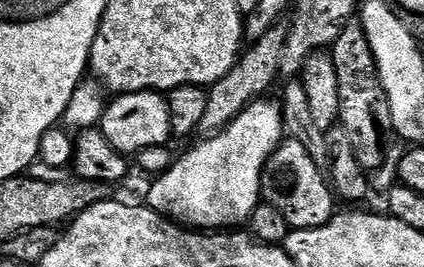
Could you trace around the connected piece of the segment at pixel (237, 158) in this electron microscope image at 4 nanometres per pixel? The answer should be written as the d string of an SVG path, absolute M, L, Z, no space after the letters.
M262 99L248 105L230 125L219 133L206 136L194 149L178 156L166 173L160 174L149 189L147 204L160 217L167 217L182 227L194 231L229 231L248 222L257 210L261 195L261 171L267 159L283 140L282 106Z

